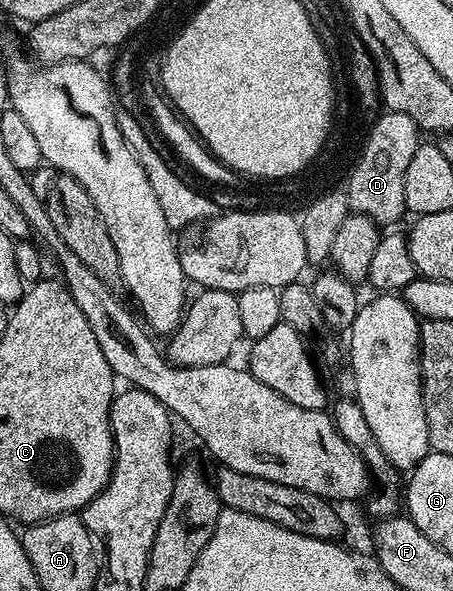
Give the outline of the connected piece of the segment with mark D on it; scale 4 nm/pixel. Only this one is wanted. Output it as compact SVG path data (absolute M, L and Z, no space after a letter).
M382 112L367 130L369 138L356 158L356 165L347 177L349 208L354 213L362 213L382 227L393 227L401 216L406 216L403 179L419 144L419 130L411 115Z

